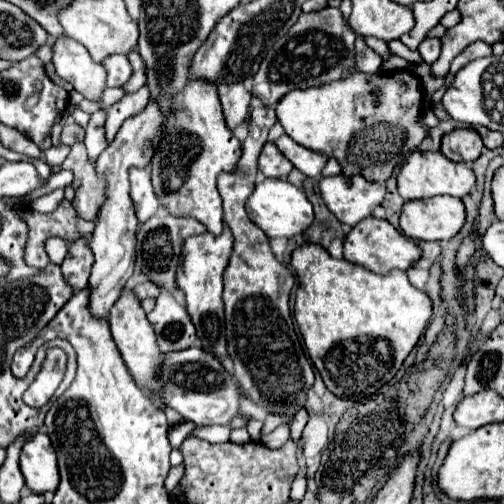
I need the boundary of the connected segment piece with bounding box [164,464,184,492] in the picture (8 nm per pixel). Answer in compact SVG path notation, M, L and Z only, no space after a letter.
M178 464L178 466L172 466L170 468L168 478L166 478L166 484L164 484L168 488L168 492L172 492L176 488L176 484L182 480L182 476L184 476L184 464Z

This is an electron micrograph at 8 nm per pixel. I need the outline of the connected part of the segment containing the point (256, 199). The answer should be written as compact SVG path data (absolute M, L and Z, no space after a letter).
M264 178L260 184L256 184L254 192L250 194L248 202L246 202L246 212L250 216L250 220L262 228L262 232L268 238L276 238L276 236L284 236L284 238L292 238L300 232L304 232L312 220L312 204L308 202L306 194L302 190L298 190L296 186L292 186L286 180L280 178Z

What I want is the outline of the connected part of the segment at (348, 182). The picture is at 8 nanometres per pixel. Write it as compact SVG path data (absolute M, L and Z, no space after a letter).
M338 174L320 178L320 194L328 210L340 222L356 226L384 200L386 188L380 182L370 182L360 174L352 178Z

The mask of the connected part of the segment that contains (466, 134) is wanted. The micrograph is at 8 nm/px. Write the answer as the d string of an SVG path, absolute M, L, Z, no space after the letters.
M456 128L452 132L446 132L440 148L446 158L466 164L472 164L480 156L480 150L482 138L474 128Z

